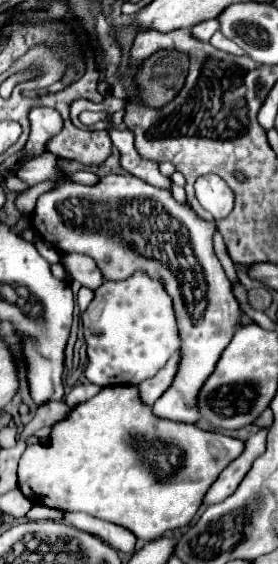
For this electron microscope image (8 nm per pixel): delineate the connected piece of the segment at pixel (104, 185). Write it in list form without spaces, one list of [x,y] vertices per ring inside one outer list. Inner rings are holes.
[[[131,174],[103,176],[93,186],[59,182],[55,190],[41,194],[37,198],[31,224],[39,232],[39,236],[43,236],[43,240],[49,242],[61,254],[77,252],[91,256],[107,280],[125,280],[133,276],[133,272],[137,270],[145,270],[145,274],[153,276],[155,280],[161,280],[177,312],[177,328],[181,336],[181,360],[173,384],[153,404],[153,412],[161,418],[177,422],[191,422],[191,424],[197,422],[201,418],[201,414],[197,412],[197,392],[201,384],[205,384],[205,380],[213,374],[213,368],[221,358],[221,352],[227,348],[235,330],[241,324],[241,310],[231,292],[231,282],[225,276],[225,270],[221,268],[213,252],[211,236],[215,232],[215,224],[201,220],[191,208],[175,202],[169,190],[149,186],[147,182]]]

